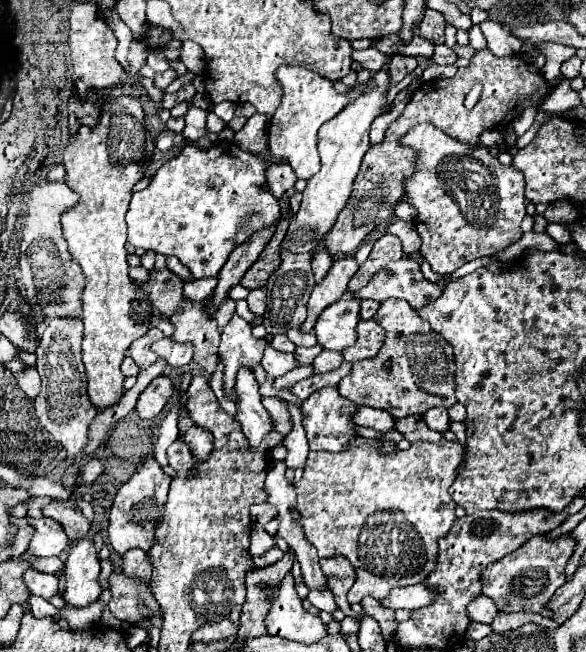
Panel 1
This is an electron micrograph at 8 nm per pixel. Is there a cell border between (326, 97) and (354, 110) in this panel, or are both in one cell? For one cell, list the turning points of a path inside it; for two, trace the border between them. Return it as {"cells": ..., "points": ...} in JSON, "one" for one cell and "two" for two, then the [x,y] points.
{"cells":"two","points":[[310,178],[321,169],[317,149],[320,128],[333,119],[333,117],[336,117],[349,101],[352,101],[366,89],[368,84]]}

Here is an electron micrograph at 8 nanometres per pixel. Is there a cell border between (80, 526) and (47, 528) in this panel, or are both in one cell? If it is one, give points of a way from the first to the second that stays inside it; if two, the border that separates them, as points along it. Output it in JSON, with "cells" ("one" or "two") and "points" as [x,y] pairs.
{"cells":"two","points":[[45,516],[54,519],[57,523],[59,523],[59,525],[61,525],[63,531],[65,531],[71,543]]}

